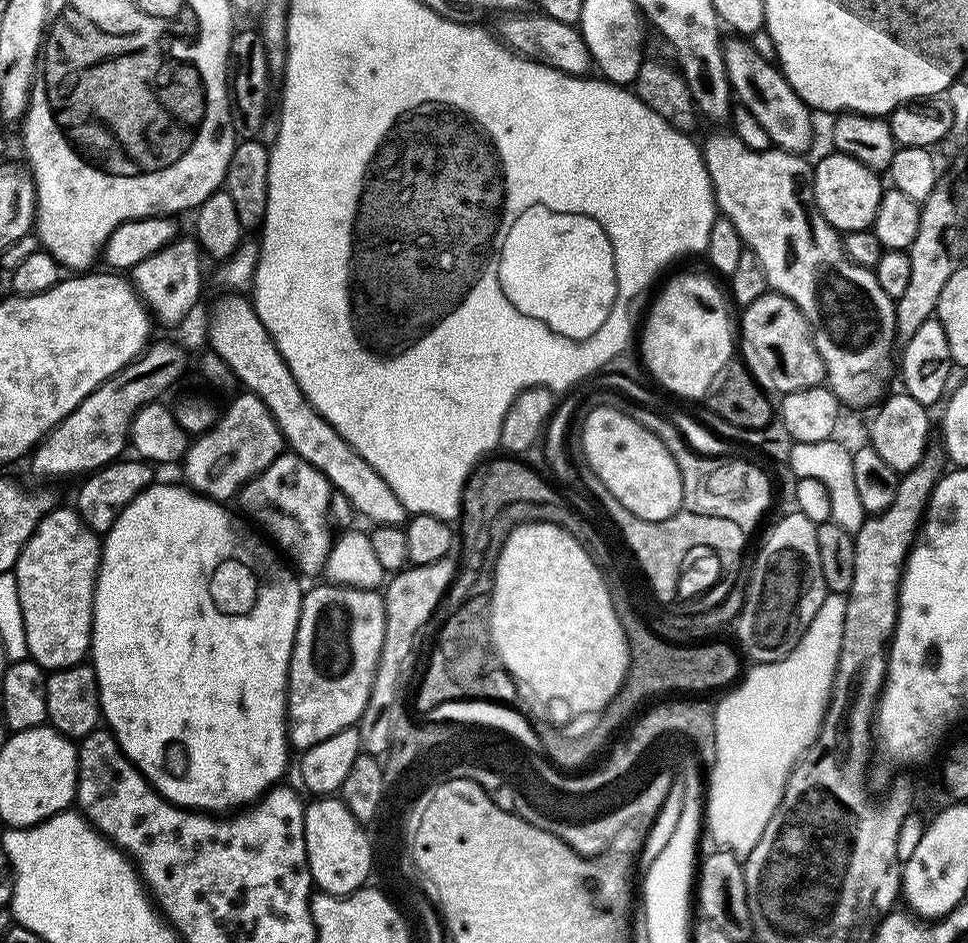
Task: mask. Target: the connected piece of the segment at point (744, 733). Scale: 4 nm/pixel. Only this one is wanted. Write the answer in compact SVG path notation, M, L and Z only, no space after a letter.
M828 592L822 606L818 608L818 614L814 614L810 626L804 631L794 650L786 654L786 658L769 664L753 663L748 677L746 672L735 687L725 691L721 695L725 696L720 701L715 701L716 758L710 764L712 789L709 787L706 792L706 832L708 830L712 835L712 840L716 843L713 845L717 849L747 858L750 850L758 846L762 830L766 830L770 818L778 810L792 767L800 761L804 751L814 743L816 735L820 733L824 711L832 697L832 683L842 650L845 618L845 597L838 592Z

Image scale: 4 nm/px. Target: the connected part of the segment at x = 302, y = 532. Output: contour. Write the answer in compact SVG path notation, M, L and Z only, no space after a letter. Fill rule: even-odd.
M288 450L274 458L274 462L266 466L266 470L259 472L240 489L238 501L268 531L267 539L301 573L304 571L320 574L324 571L334 543L334 535L328 529L333 491L326 477L314 470L310 462L298 458Z

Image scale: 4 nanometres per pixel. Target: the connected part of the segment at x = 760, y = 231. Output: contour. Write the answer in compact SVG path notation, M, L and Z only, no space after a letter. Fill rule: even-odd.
M712 130L712 133L708 136L708 141L702 144L704 165L706 166L708 177L712 183L712 192L716 196L716 207L719 215L725 220L734 222L734 230L738 230L738 234L744 239L745 249L753 252L758 258L758 262L762 262L762 270L768 279L769 289L778 294L782 294L786 298L790 298L794 302L794 306L798 306L798 310L802 310L802 314L808 320L808 325L812 327L812 341L816 344L818 354L824 360L824 374L827 387L832 389L835 396L839 396L841 405L848 407L849 404L852 408L864 408L867 404L872 403L872 405L875 405L877 401L885 395L884 383L888 380L888 371L890 371L891 368L893 371L894 368L892 347L898 344L898 337L896 335L896 306L894 300L882 290L873 269L858 266L844 253L844 242L841 233L829 226L826 222L826 218L822 218L822 214L816 208L816 199L812 193L813 165L811 163L807 164L807 162L804 161L807 159L805 159L803 155L794 152L782 152L775 146L769 147L763 152L755 152L754 149L747 148L739 136L733 134L731 131L728 131L729 133L724 131L728 130Z

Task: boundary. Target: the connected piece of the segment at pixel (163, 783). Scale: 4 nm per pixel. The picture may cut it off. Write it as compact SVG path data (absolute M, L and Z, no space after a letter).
M154 482L126 505L112 529L103 537L100 573L96 575L96 597L92 603L90 663L96 669L103 723L116 737L129 762L147 778L149 784L179 808L205 814L228 814L256 803L269 788L277 787L288 768L288 667L300 621L302 587L296 581L297 573L281 559L277 549L263 539L260 541L258 537L251 536L224 509L227 507L221 501L209 500L180 484Z

